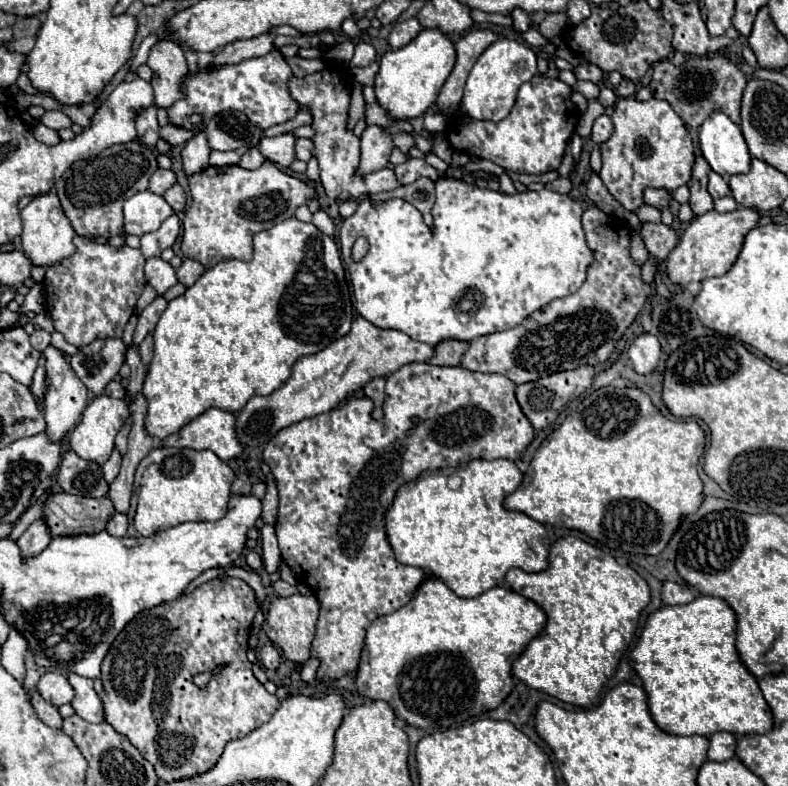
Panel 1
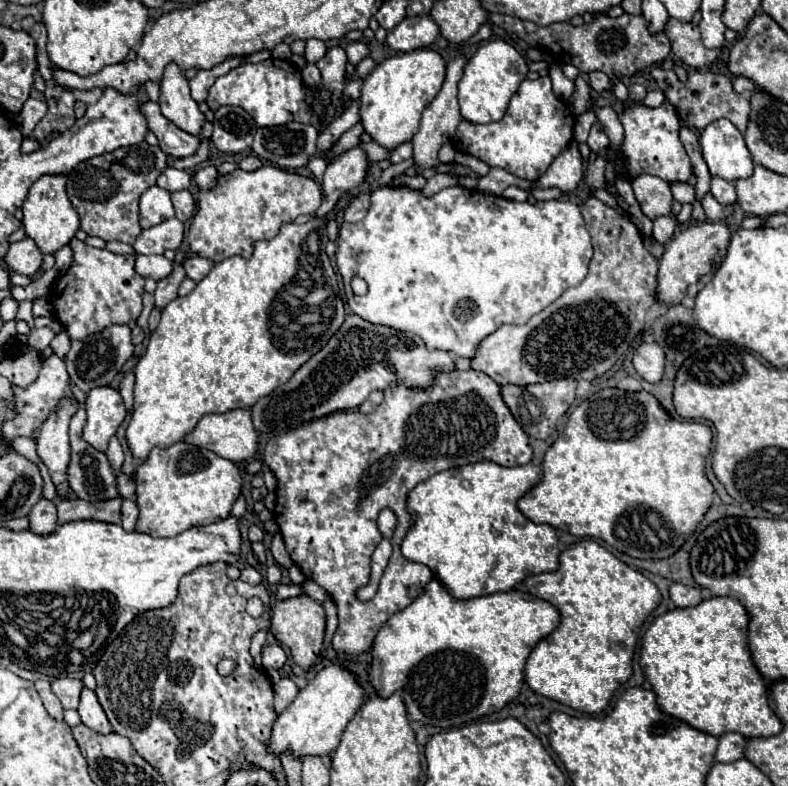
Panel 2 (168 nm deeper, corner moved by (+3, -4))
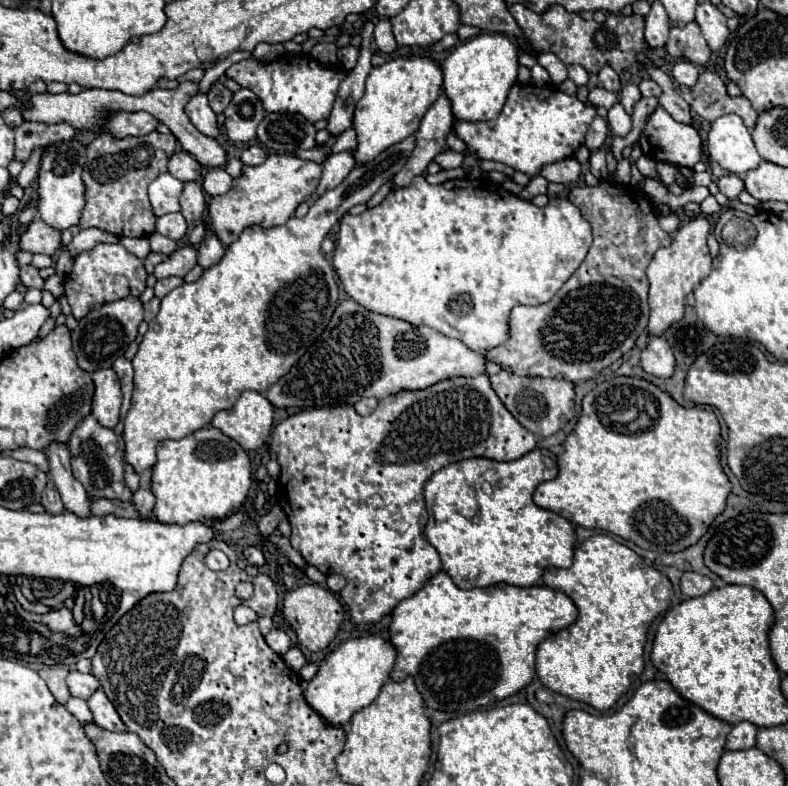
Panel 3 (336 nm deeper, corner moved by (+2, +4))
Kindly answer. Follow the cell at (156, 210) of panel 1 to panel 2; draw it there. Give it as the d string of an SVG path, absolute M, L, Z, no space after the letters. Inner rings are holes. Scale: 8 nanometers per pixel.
M152 186L146 190L146 194L142 194L140 198L140 226L142 228L152 228L158 222L164 222L172 216L174 216L174 206L172 206L168 190L160 186Z

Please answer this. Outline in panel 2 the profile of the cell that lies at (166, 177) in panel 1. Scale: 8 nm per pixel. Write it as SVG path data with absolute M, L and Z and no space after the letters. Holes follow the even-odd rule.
M168 166L160 178L158 178L158 186L162 186L168 192L178 192L178 190L186 190L190 186L190 174L184 170L178 170L174 166Z

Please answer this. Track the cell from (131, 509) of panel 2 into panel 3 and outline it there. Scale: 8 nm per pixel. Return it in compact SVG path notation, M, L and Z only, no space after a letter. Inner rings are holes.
M139 488L139 490L133 494L131 500L133 500L133 504L135 504L135 510L139 510L141 518L151 516L151 510L153 510L153 504L155 504L155 496L151 494L151 490Z

